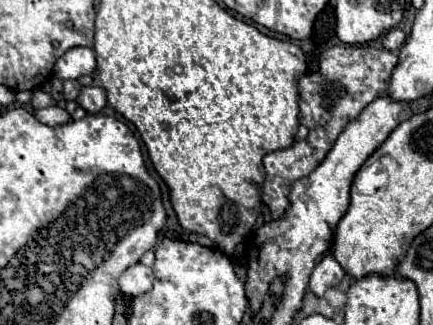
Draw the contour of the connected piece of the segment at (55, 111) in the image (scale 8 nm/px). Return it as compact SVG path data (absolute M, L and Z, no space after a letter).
M61 107L37 109L37 111L35 111L35 117L37 117L39 121L43 121L45 125L63 125L63 123L67 123L67 121L71 119L71 115L69 115L65 109L61 109Z

